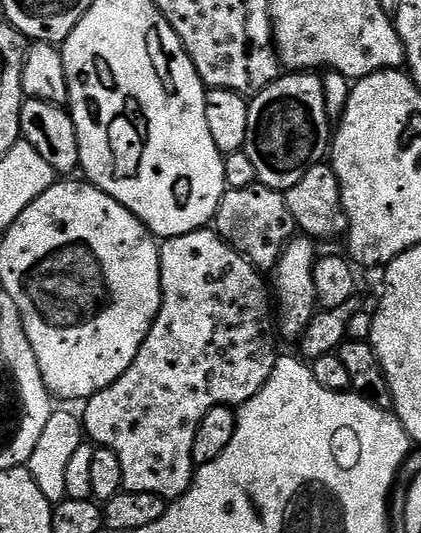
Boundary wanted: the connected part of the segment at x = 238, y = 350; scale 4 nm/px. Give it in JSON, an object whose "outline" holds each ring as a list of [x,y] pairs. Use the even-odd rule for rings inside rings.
{"outline":[[[202,229],[192,231],[179,237],[171,237],[160,244],[161,249],[161,308],[131,365],[107,389],[97,395],[92,395],[84,404],[83,431],[97,447],[106,447],[119,457],[119,465],[123,465],[124,490],[139,493],[155,493],[162,495],[167,501],[172,501],[185,494],[193,486],[195,464],[193,462],[193,446],[195,433],[199,429],[199,421],[207,417],[207,409],[218,405],[240,405],[246,403],[271,377],[279,358],[277,351],[278,336],[275,334],[275,311],[271,306],[271,291],[265,288],[262,272],[254,267],[245,256],[229,243],[225,242],[216,230]]]}

